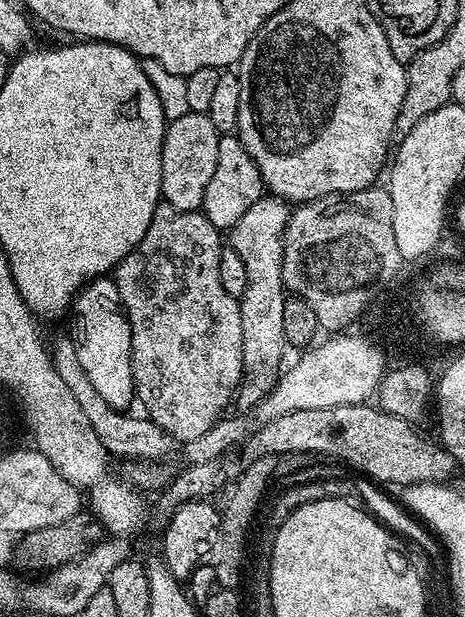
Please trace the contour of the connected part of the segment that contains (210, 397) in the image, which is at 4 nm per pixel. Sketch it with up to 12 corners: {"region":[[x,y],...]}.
{"region":[[165,201],[112,272],[137,402],[185,445],[242,381],[224,239]]}

